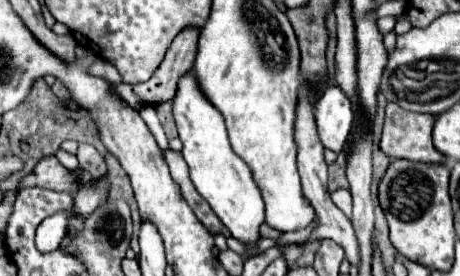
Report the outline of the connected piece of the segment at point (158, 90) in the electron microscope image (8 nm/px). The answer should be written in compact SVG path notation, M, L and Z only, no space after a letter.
M188 26L186 30L182 30L182 32L174 38L174 42L170 44L170 50L166 52L164 62L158 66L158 70L154 72L154 76L152 76L148 82L134 84L134 86L132 86L132 84L118 84L118 86L114 86L114 92L116 92L126 104L130 104L130 106L136 108L136 110L138 110L142 104L160 104L160 102L172 100L174 94L176 94L176 82L178 82L178 78L194 66L198 34L200 34L200 28L196 28L196 26Z

